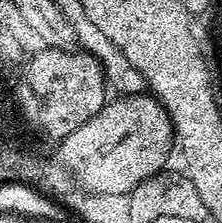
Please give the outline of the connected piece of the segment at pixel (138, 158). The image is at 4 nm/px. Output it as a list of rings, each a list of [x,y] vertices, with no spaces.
[[[120,95],[116,98],[117,101],[109,100],[102,107],[102,111],[98,111],[98,115],[94,115],[96,121],[92,122],[92,125],[96,125],[96,129],[104,129],[104,153],[88,153],[88,149],[72,149],[72,141],[61,140],[59,144],[55,146],[54,151],[60,154],[60,165],[64,165],[64,169],[68,169],[68,173],[72,173],[72,181],[76,181],[76,165],[80,165],[80,169],[88,169],[88,185],[92,185],[93,191],[130,191],[131,189],[138,188],[143,181],[155,177],[156,174],[165,172],[166,166],[164,165],[168,161],[168,156],[172,153],[172,145],[174,149],[174,130],[172,127],[172,118],[168,116],[163,105],[156,100],[155,96],[147,95],[148,97],[130,97],[131,95]]]

